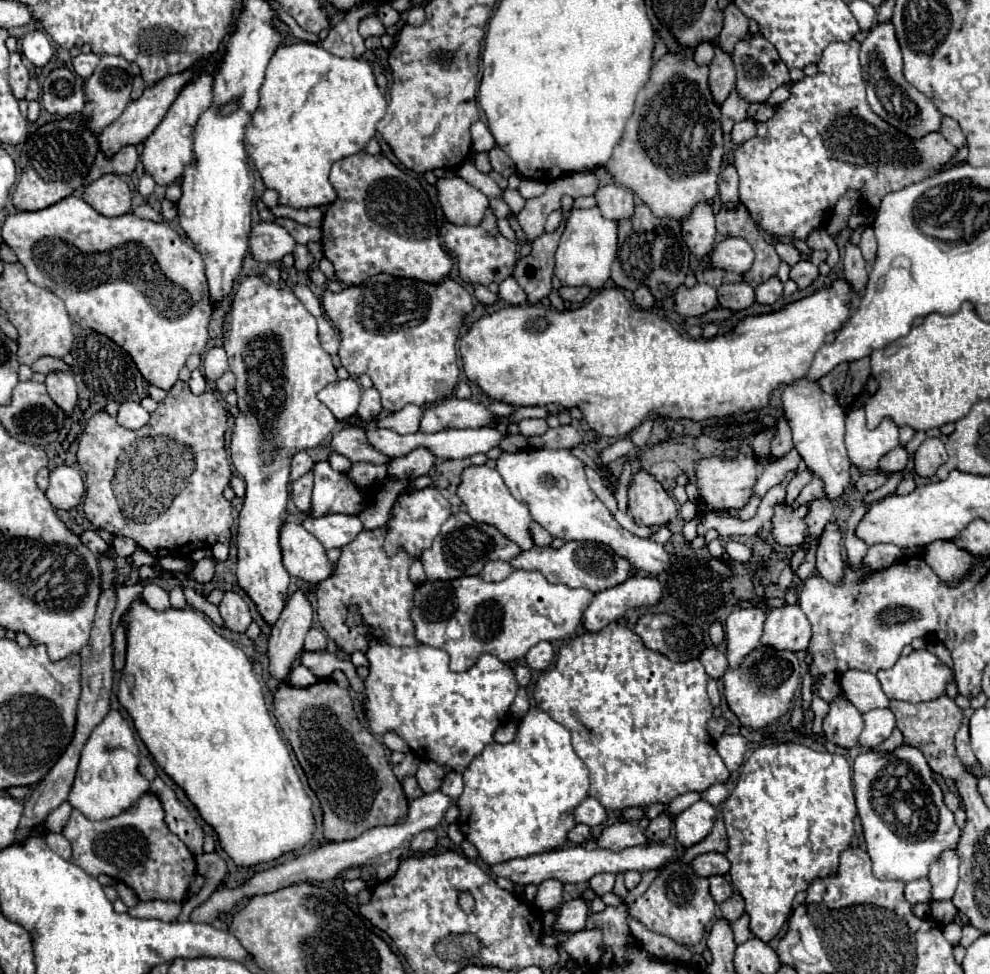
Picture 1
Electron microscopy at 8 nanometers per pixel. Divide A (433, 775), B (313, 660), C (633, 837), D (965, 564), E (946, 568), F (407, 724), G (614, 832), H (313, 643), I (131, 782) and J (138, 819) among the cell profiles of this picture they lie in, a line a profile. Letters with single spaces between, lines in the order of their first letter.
A
B
C G
D E
F
H
I
J

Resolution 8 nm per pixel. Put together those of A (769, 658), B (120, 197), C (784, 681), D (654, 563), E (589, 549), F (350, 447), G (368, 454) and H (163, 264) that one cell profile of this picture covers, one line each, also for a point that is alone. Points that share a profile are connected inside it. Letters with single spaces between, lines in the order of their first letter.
A C
B
D
E
F G
H

